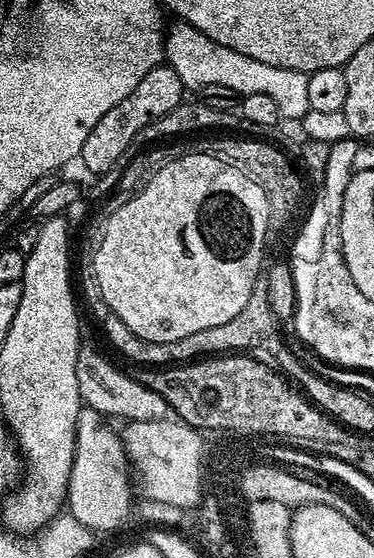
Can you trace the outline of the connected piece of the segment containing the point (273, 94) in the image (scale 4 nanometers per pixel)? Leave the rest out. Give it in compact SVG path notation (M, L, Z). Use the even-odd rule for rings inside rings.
M174 20L164 30L165 61L180 76L183 87L187 91L200 92L208 88L208 84L220 84L223 88L232 88L240 96L260 92L272 99L276 108L280 108L283 119L300 120L310 111L308 104L308 80L310 75L292 68L276 68L272 64L260 64L260 60L252 60L252 56L244 56L244 52L236 52L236 48L224 48L224 44L216 44L204 32L192 28L192 24Z

